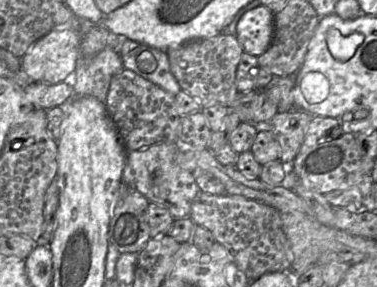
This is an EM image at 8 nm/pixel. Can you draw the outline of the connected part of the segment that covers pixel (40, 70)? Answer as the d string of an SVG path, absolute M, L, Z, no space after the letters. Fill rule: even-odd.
M81 26L80 31L52 30L31 46L21 59L21 68L35 83L62 83L75 73L81 40Z

